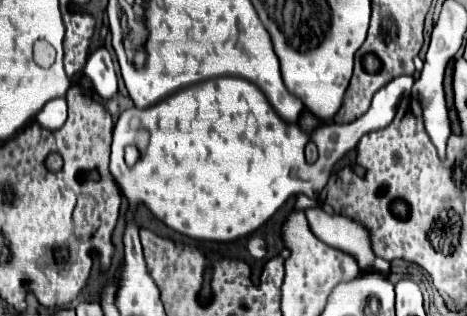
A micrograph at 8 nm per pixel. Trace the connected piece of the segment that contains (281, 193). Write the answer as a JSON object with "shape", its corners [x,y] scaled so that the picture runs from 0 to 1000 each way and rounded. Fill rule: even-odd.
{"shape":[[[859,237],[807,288],[790,351],[777,370],[743,396],[685,396],[662,424],[649,421],[636,389],[610,389],[585,351],[550,269],[516,244],[448,250],[370,294],[328,339],[281,339],[259,351],[242,408],[238,547],[246,554],[276,642],[310,642],[323,674],[358,718],[370,718],[370,731],[430,763],[503,763],[555,725],[623,617],[653,611],[657,623],[679,630],[709,554],[713,522],[747,472],[756,472],[782,421],[820,408],[837,389],[859,313],[880,294],[880,275],[884,244]],[[657,446],[679,459],[683,497],[675,516],[653,509],[649,472]],[[272,459],[289,459],[298,472],[298,509],[285,528],[259,516],[263,472]]]}

